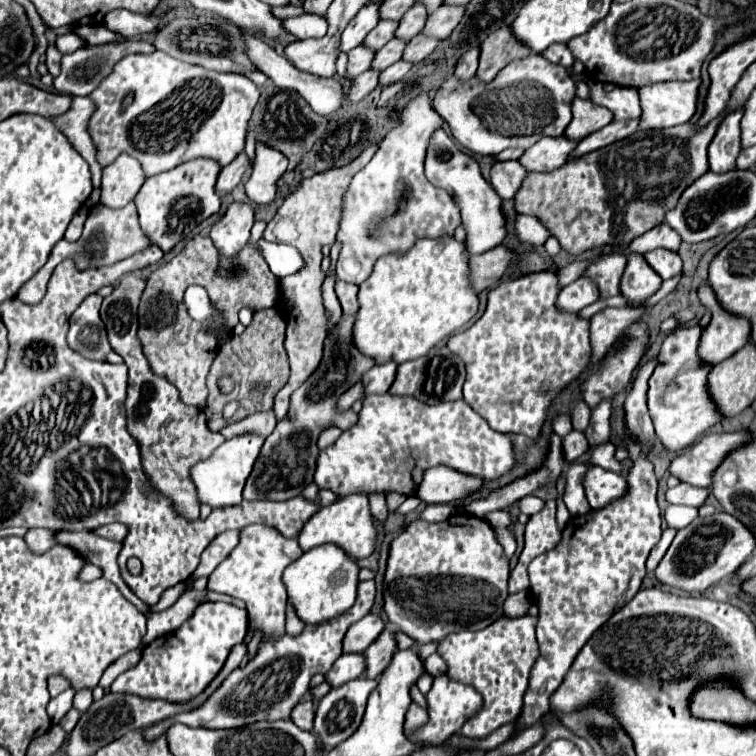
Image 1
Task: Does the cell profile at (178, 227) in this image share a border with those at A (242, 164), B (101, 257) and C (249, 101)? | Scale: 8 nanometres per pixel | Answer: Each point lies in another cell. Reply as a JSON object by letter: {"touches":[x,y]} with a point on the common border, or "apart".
{"A":{"touches":[215,184]},"B":{"touches":[140,224]},"C":{"touches":[188,161]}}

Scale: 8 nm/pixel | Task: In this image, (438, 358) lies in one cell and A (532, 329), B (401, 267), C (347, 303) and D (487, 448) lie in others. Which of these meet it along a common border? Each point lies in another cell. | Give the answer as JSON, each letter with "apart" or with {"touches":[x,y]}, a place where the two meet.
{"A":{"touches":[461,360]},"B":{"touches":[422,355]},"C":"apart","D":{"touches":[423,401]}}

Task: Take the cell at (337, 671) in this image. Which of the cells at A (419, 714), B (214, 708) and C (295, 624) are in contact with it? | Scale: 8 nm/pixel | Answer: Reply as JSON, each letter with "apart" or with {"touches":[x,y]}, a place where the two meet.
{"A":"apart","B":{"touches":[333,663]},"C":"apart"}

